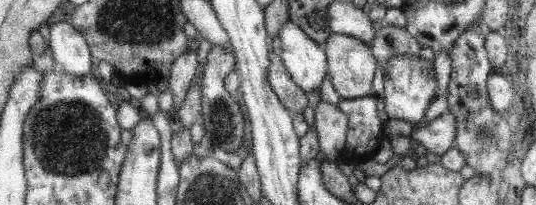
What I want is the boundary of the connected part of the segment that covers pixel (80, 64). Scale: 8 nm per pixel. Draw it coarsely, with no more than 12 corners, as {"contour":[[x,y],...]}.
{"contour":[[57,19],[49,46],[56,67],[75,76],[90,74],[87,39]]}

